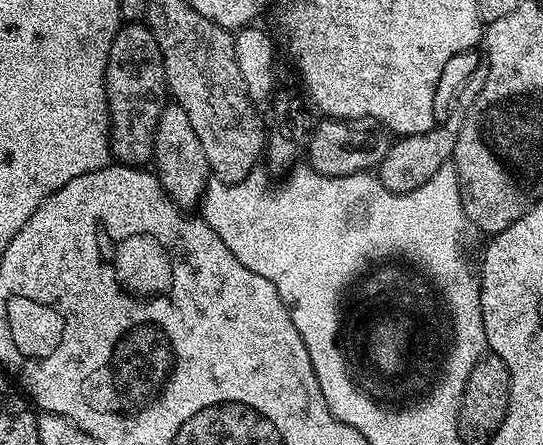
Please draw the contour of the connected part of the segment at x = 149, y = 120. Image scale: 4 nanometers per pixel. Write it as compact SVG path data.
M128 23L116 32L114 43L110 43L104 86L113 158L121 165L147 166L154 151L154 131L170 97L162 51L147 24Z

